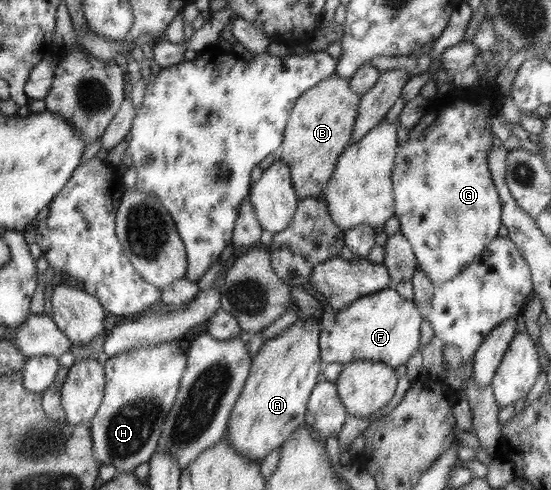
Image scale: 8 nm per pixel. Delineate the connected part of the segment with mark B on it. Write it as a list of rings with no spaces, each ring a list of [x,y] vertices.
[[[335,73],[332,77],[320,81],[313,89],[307,90],[293,106],[285,128],[284,144],[278,151],[278,157],[289,164],[293,186],[300,199],[321,197],[325,186],[333,179],[333,173],[341,155],[352,142],[350,136],[353,136],[353,129],[356,128],[356,114],[359,113],[356,112],[356,108],[359,108],[360,102],[361,95],[352,89],[349,79],[340,78]]]

